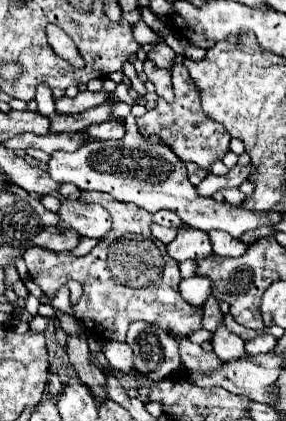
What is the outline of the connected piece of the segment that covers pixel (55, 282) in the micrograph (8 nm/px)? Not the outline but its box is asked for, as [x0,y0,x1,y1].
[23,191,203,341]

